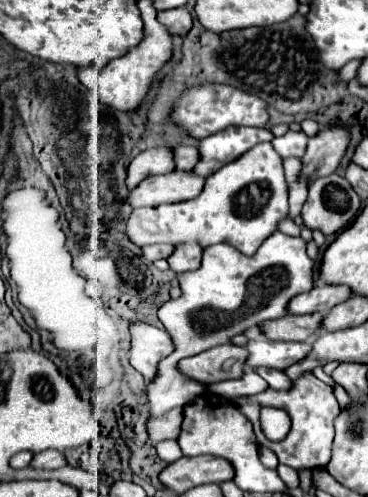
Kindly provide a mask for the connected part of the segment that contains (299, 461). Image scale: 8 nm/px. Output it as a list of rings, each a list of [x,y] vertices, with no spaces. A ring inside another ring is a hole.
[[[305,374],[299,380],[293,382],[293,388],[289,392],[277,392],[277,390],[265,390],[261,394],[255,396],[247,396],[247,398],[237,398],[235,404],[241,408],[241,412],[253,422],[255,434],[257,434],[257,442],[261,446],[271,448],[281,464],[287,464],[295,470],[301,468],[323,468],[327,466],[329,458],[331,458],[331,442],[333,442],[333,420],[339,416],[341,408],[333,396],[333,390],[323,384],[321,380],[315,378],[315,374]],[[261,406],[271,406],[271,408],[283,408],[289,416],[291,416],[291,432],[279,440],[273,442],[269,438],[265,438],[265,434],[261,432],[259,426],[259,408]]]

